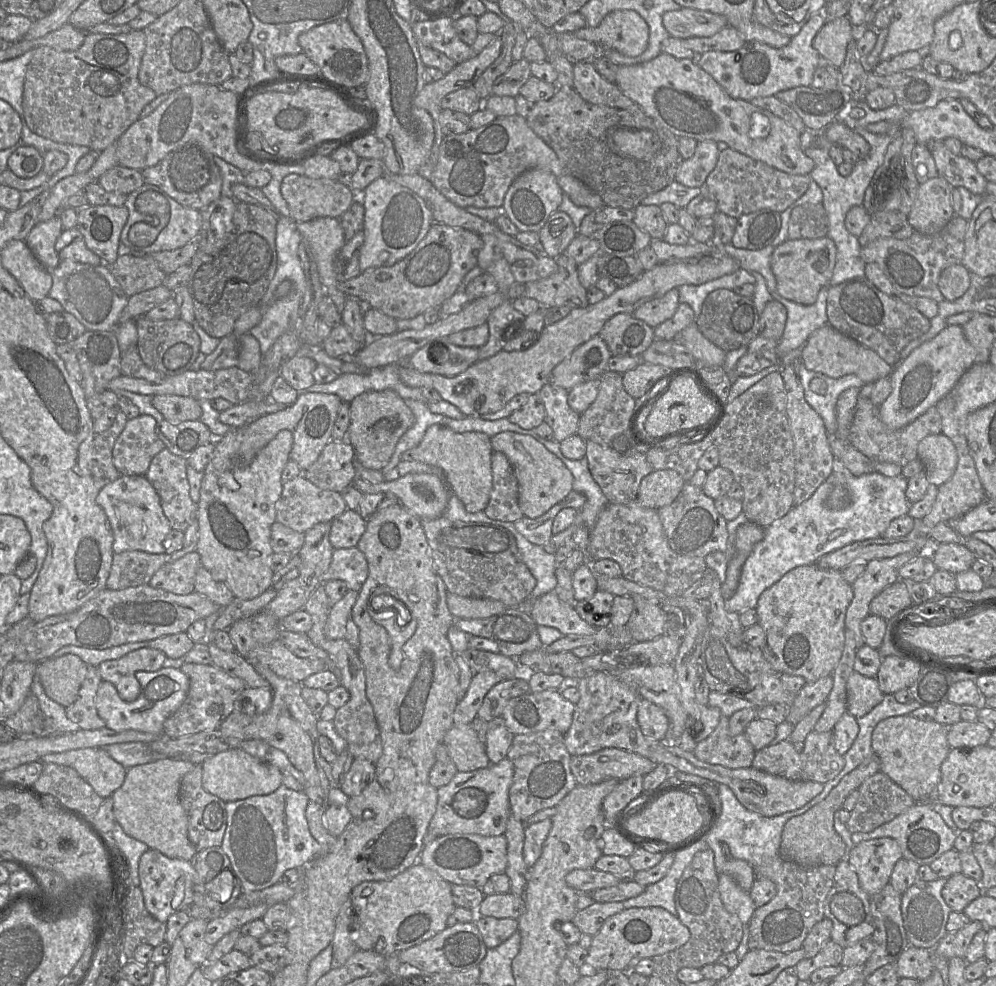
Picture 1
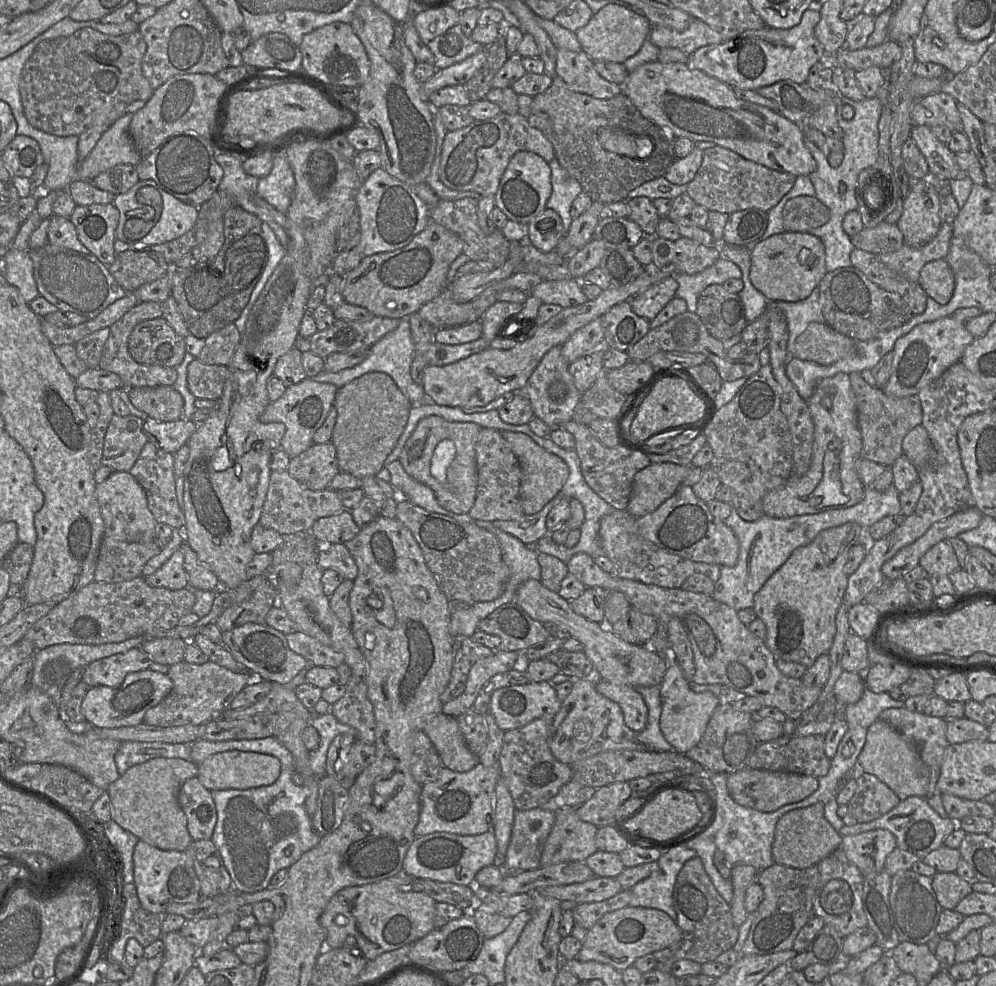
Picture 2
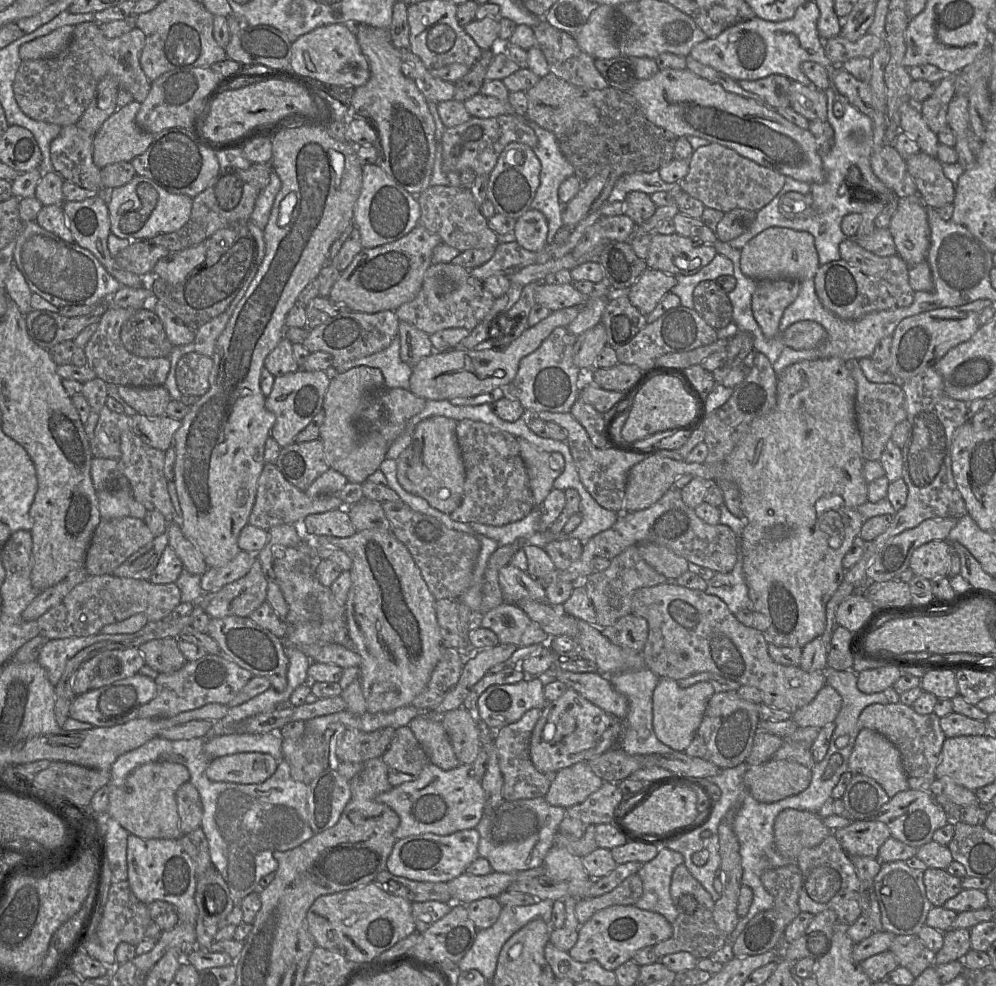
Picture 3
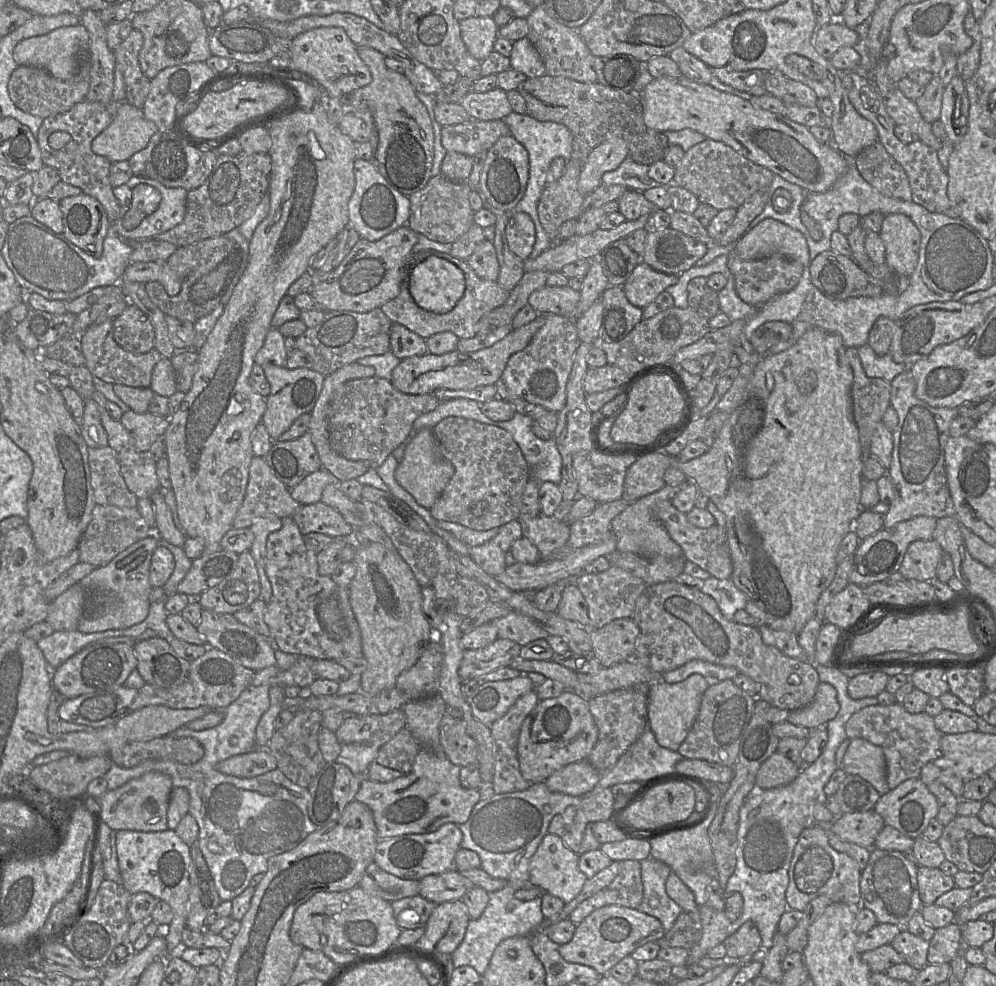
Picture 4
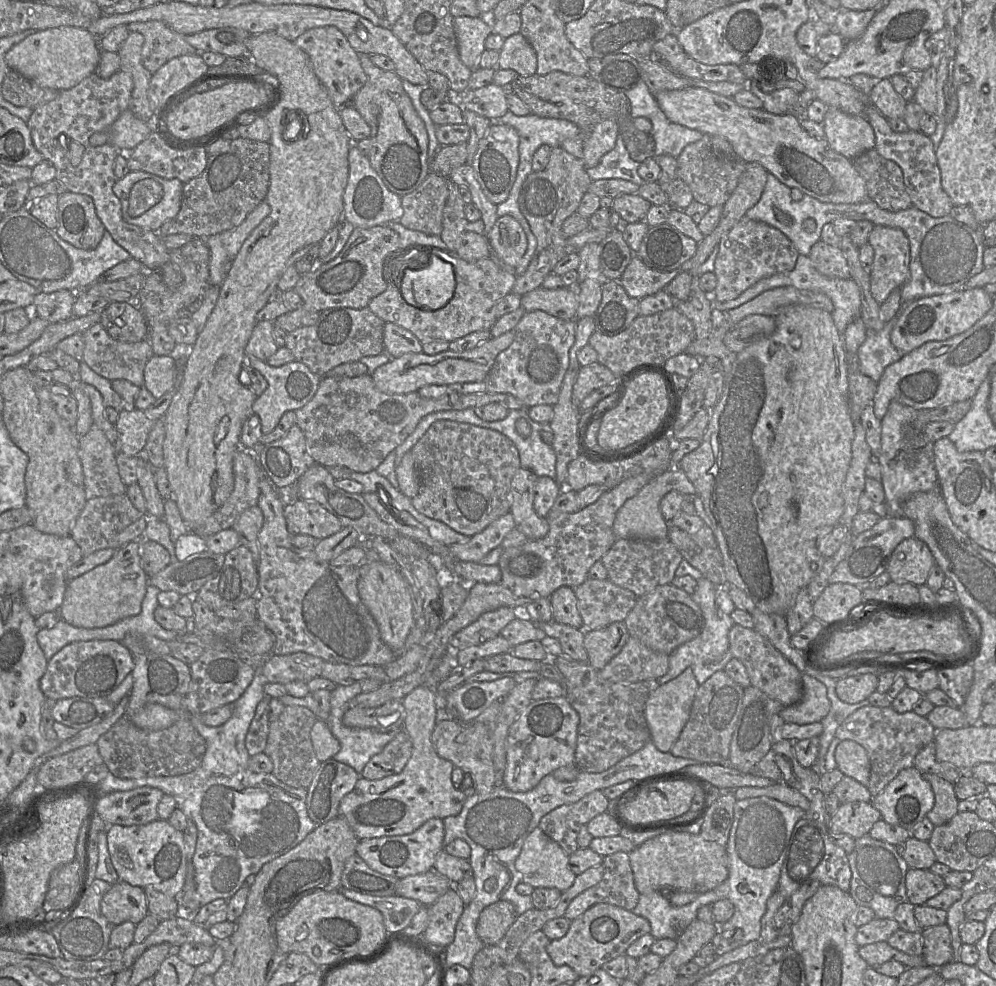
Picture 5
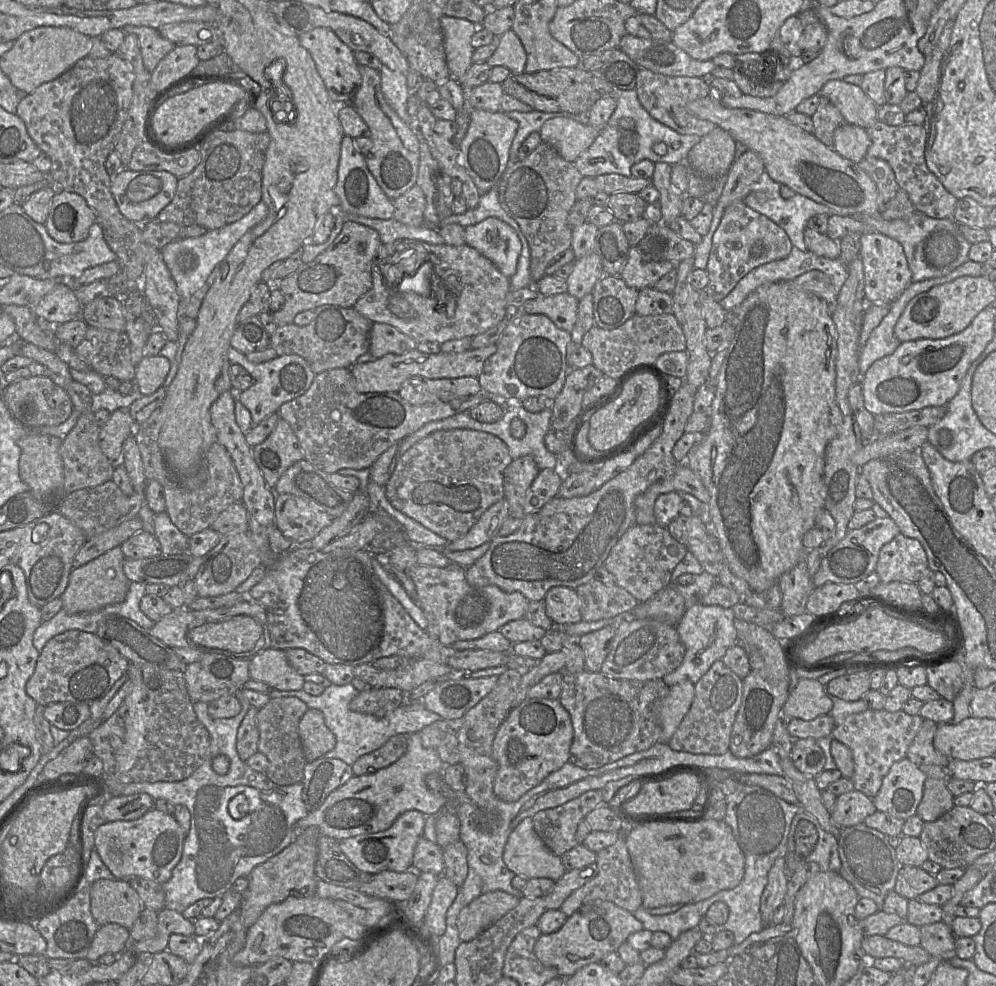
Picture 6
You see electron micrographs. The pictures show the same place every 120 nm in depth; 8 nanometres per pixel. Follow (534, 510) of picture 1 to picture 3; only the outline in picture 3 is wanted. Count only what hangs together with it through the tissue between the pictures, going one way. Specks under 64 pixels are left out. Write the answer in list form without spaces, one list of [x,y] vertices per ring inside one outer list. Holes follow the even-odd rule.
[[[523,438],[517,439],[520,455],[524,461],[526,471],[528,473],[528,481],[533,496],[534,508],[540,508],[548,494],[552,491],[552,489],[554,489],[554,481],[564,471],[565,460],[558,452],[546,452],[529,443]]]

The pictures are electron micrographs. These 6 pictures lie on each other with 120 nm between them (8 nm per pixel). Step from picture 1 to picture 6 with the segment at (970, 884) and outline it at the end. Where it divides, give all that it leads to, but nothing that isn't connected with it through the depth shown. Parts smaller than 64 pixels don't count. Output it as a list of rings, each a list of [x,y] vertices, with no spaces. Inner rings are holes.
[[[902,866],[896,877],[893,891],[908,899],[917,899],[924,892],[927,892],[939,883],[934,875],[930,875],[919,866]]]

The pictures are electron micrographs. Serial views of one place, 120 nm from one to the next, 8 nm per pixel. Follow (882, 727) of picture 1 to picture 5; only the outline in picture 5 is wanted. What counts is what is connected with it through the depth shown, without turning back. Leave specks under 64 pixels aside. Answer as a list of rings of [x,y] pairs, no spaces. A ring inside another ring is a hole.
[[[853,740],[841,741],[835,750],[837,768],[867,787],[870,779],[870,760],[865,748]]]

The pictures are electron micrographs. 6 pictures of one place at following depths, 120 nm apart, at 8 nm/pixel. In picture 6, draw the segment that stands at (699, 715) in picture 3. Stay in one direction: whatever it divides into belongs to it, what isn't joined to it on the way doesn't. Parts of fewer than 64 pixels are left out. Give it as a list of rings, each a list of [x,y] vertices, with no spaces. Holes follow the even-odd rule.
[[[683,681],[669,687],[666,697],[657,703],[657,718],[662,728],[661,741],[668,744],[688,713],[695,696],[695,684]]]

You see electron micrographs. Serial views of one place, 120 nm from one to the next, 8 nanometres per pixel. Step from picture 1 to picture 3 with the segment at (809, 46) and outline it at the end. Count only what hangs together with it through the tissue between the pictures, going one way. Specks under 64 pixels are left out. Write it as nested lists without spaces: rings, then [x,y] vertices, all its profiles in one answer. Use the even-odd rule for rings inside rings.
[[[805,1],[800,5],[793,18],[780,22],[771,22],[755,17],[738,23],[724,30],[715,38],[708,38],[696,44],[690,56],[705,66],[722,72],[732,79],[758,80],[778,74],[791,81],[799,82],[811,89],[818,89],[802,72],[801,64],[806,61],[816,62],[828,71],[830,87],[832,71],[835,65],[827,58],[823,40],[817,30],[820,16],[814,1]]]

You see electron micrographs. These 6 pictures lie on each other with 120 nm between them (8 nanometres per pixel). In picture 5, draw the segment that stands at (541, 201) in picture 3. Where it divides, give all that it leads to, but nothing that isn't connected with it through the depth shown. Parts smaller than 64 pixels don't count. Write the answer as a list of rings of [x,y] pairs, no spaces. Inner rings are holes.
[[[509,110],[503,116],[491,121],[494,124],[503,124],[503,125],[511,126],[514,129],[516,129],[519,135],[519,146],[518,146],[519,164],[517,168],[516,179],[512,186],[508,199],[505,200],[503,203],[497,205],[497,214],[498,214],[498,217],[505,216],[505,215],[512,216],[521,225],[525,233],[525,236],[527,238],[526,251],[514,270],[514,274],[516,276],[520,276],[526,271],[536,249],[536,238],[531,232],[529,224],[526,218],[521,213],[521,210],[518,204],[518,197],[519,197],[522,184],[524,183],[527,176],[531,172],[533,172],[532,170],[533,156],[535,152],[537,151],[537,149],[542,145],[549,145],[550,147],[559,147],[561,146],[561,143],[568,138],[580,137],[580,129],[573,122],[565,120],[565,119],[540,117],[532,113],[528,115],[518,116],[513,114]]]

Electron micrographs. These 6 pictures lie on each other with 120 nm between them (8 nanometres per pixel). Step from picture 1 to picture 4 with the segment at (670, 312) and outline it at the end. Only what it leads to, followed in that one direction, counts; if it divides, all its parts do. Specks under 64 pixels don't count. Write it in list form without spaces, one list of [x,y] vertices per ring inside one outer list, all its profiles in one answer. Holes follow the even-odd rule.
[[[641,261],[622,288],[632,305],[645,308],[667,287],[675,285],[678,280],[678,275],[657,271]]]

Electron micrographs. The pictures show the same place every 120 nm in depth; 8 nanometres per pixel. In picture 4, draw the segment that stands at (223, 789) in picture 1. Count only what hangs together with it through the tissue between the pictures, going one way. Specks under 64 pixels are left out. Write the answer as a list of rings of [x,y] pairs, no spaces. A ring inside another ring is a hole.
[[[267,748],[254,749],[251,752],[235,755],[216,764],[216,769],[219,772],[239,778],[252,778],[276,768],[276,760]]]

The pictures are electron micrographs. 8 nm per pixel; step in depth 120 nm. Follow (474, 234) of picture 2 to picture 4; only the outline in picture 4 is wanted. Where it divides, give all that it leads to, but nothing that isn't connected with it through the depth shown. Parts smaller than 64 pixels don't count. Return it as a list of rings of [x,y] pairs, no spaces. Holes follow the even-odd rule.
[[[443,175],[432,176],[423,189],[408,197],[410,201],[410,216],[406,225],[414,232],[422,234],[428,239],[439,243],[453,244],[475,223],[475,212],[469,202],[469,195],[472,190],[478,191],[477,189],[471,189],[467,183],[451,181]]]

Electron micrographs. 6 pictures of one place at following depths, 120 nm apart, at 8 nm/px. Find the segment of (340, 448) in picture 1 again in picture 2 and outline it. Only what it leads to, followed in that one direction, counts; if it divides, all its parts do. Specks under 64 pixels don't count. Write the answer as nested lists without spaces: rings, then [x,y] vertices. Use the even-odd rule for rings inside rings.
[[[330,441],[311,445],[304,452],[290,458],[286,471],[310,490],[329,488],[330,482],[341,472],[334,444]]]

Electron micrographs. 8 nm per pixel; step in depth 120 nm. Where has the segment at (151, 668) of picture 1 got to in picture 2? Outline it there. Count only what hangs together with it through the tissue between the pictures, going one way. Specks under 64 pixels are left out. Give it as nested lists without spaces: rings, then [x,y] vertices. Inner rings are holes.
[[[141,647],[114,654],[90,663],[83,672],[82,681],[89,687],[118,687],[131,672],[149,669],[153,661]]]

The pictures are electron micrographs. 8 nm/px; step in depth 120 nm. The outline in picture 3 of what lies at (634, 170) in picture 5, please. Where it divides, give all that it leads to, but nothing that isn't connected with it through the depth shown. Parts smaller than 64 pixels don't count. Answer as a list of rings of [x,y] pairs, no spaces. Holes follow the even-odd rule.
[[[659,171],[640,172],[619,177],[613,187],[613,197],[622,198],[633,191],[641,191],[648,195],[665,191],[673,195],[678,190],[681,190],[678,183],[666,183],[661,179]]]

